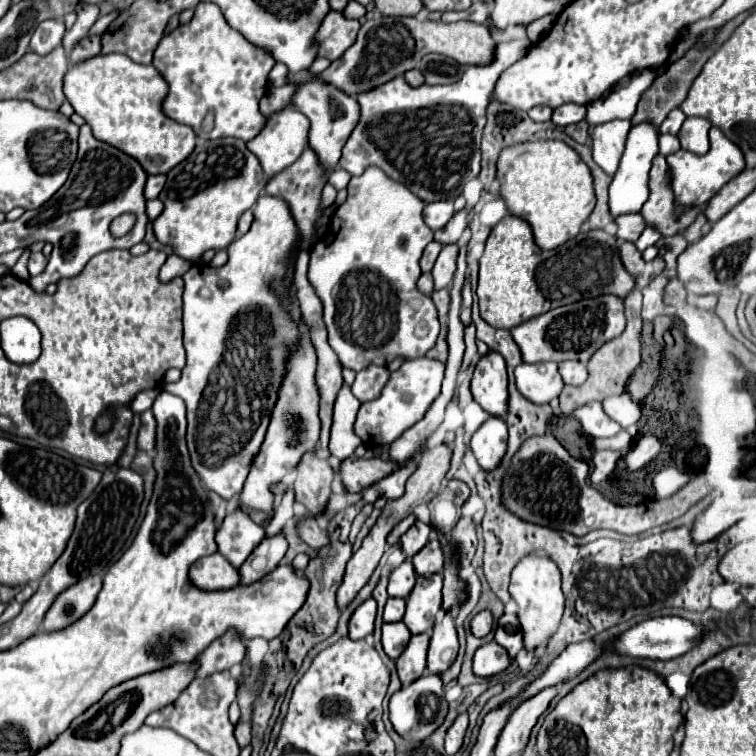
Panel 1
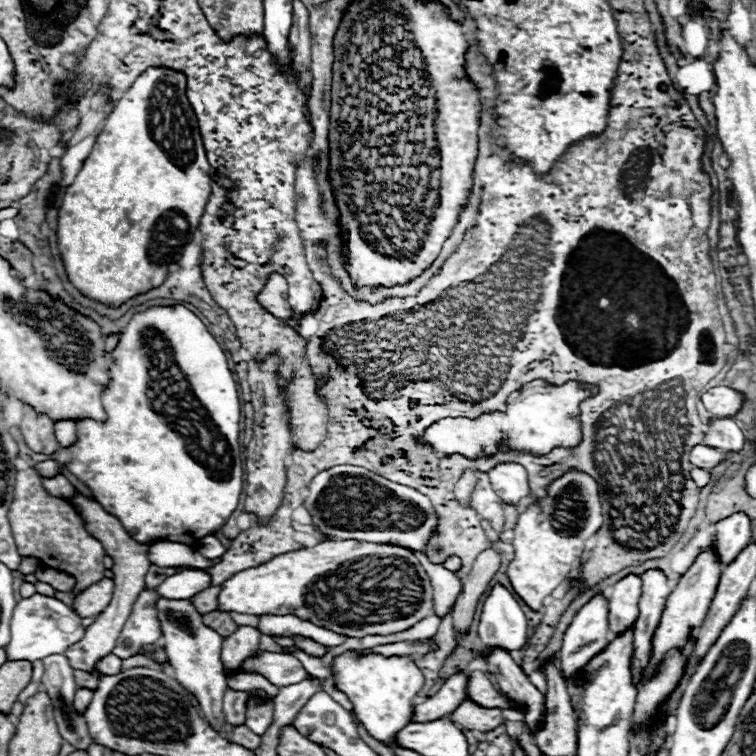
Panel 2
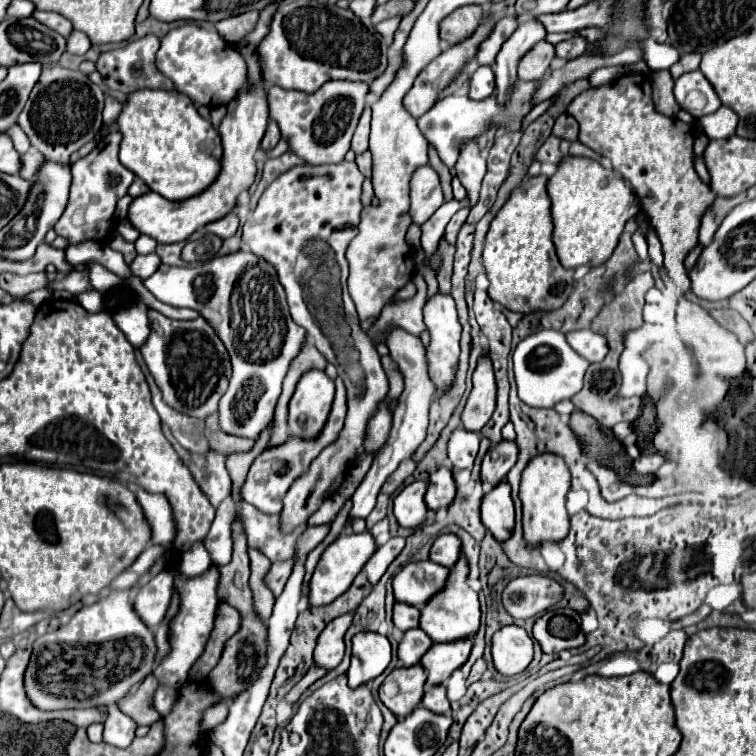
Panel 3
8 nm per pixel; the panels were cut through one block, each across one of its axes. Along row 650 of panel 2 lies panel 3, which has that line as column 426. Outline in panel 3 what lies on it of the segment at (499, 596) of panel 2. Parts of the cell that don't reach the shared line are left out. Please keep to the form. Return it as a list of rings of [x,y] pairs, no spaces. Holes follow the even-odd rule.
[[[412,482],[404,486],[404,490],[394,498],[394,516],[400,526],[416,528],[424,522],[424,516],[428,512],[424,502],[426,486],[426,482]]]

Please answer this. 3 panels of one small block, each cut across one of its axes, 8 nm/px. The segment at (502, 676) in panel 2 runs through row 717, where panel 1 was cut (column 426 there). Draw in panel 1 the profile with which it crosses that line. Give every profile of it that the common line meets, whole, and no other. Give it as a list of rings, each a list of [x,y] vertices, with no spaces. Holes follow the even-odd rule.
[[[416,520],[414,522],[414,526],[400,538],[400,544],[402,544],[402,550],[408,554],[408,556],[414,556],[414,554],[418,554],[424,546],[426,546],[426,542],[428,542],[428,536],[430,536],[430,526],[428,524],[424,524],[424,522],[420,522],[420,520]]]

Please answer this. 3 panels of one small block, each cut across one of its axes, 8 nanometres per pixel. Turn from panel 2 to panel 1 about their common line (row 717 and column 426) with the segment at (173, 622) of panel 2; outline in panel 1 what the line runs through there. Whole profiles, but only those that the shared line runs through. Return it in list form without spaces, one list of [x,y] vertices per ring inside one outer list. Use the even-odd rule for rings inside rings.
[[[442,200],[442,202],[428,202],[424,206],[424,222],[432,228],[438,230],[442,228],[454,214],[454,204],[452,200]]]

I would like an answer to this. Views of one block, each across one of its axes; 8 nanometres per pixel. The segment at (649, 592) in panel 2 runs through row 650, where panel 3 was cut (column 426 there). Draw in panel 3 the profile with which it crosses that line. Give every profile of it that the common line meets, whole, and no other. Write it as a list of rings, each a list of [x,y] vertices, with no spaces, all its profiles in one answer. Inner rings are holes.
[[[412,628],[404,632],[402,642],[398,644],[398,658],[404,662],[404,666],[414,666],[420,662],[422,654],[432,646],[432,640],[422,628]]]

